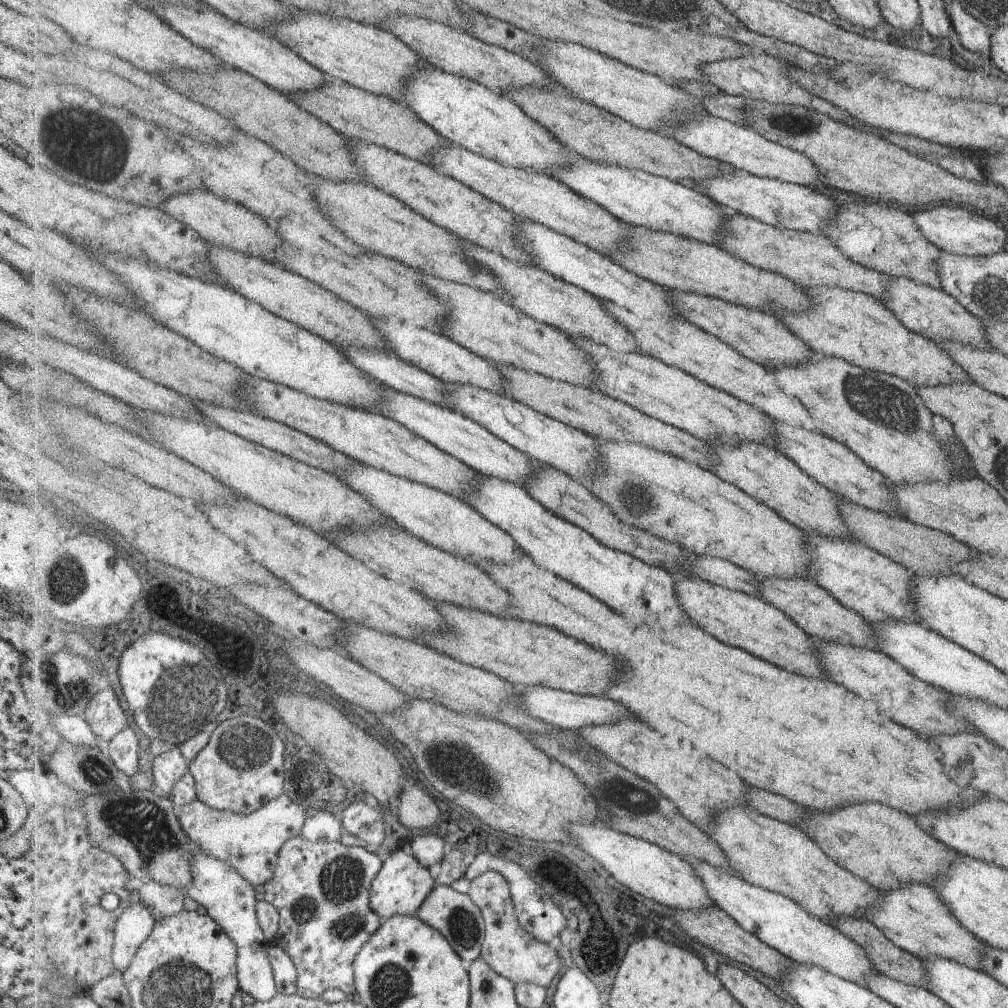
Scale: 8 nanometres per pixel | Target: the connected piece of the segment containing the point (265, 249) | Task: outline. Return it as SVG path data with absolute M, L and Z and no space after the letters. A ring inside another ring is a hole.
M195 190L191 194L171 196L171 198L167 198L160 204L161 209L177 218L177 220L181 220L187 227L195 228L213 246L230 248L231 250L255 255L278 264L277 259L274 258L277 255L274 250L275 247L281 245L279 233L277 232L277 236L275 236L273 230L269 230L267 222L263 222L261 216L255 216L245 206L241 206L237 202L223 200L223 198L215 196L213 192L201 192L201 190ZM255 222L257 222L257 232L255 232ZM259 234L261 234L261 238L259 238Z

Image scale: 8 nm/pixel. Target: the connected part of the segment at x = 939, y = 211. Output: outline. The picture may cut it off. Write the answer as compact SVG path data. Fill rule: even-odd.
M940 204L910 212L923 236L941 251L969 258L983 258L997 252L1005 252L1005 230L999 228L995 222L973 214L973 210L969 212L959 205Z

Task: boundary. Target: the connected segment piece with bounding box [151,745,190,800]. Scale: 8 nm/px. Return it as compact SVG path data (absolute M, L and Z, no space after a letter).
M179 745L153 758L152 776L154 790L161 790L167 797L174 800L175 784L190 771L190 763L183 756Z

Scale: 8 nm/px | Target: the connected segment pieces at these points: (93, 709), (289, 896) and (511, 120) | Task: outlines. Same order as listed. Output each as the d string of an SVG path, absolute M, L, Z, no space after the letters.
M105 687L91 699L86 718L98 736L108 741L113 740L129 724L117 694L111 688L105 690Z
M299 836L292 837L283 846L275 874L264 885L265 900L280 914L274 943L281 945L293 958L298 968L298 993L301 996L317 998L329 988L338 988L349 997L356 997L355 957L383 922L371 908L371 887L382 870L383 863L373 848L345 846L340 841L311 842Z
M426 65L407 84L405 103L415 114L447 138L503 166L529 168L541 174L556 175L561 168L578 166L585 158L555 138L543 124L531 118L508 95L487 88L478 81Z

